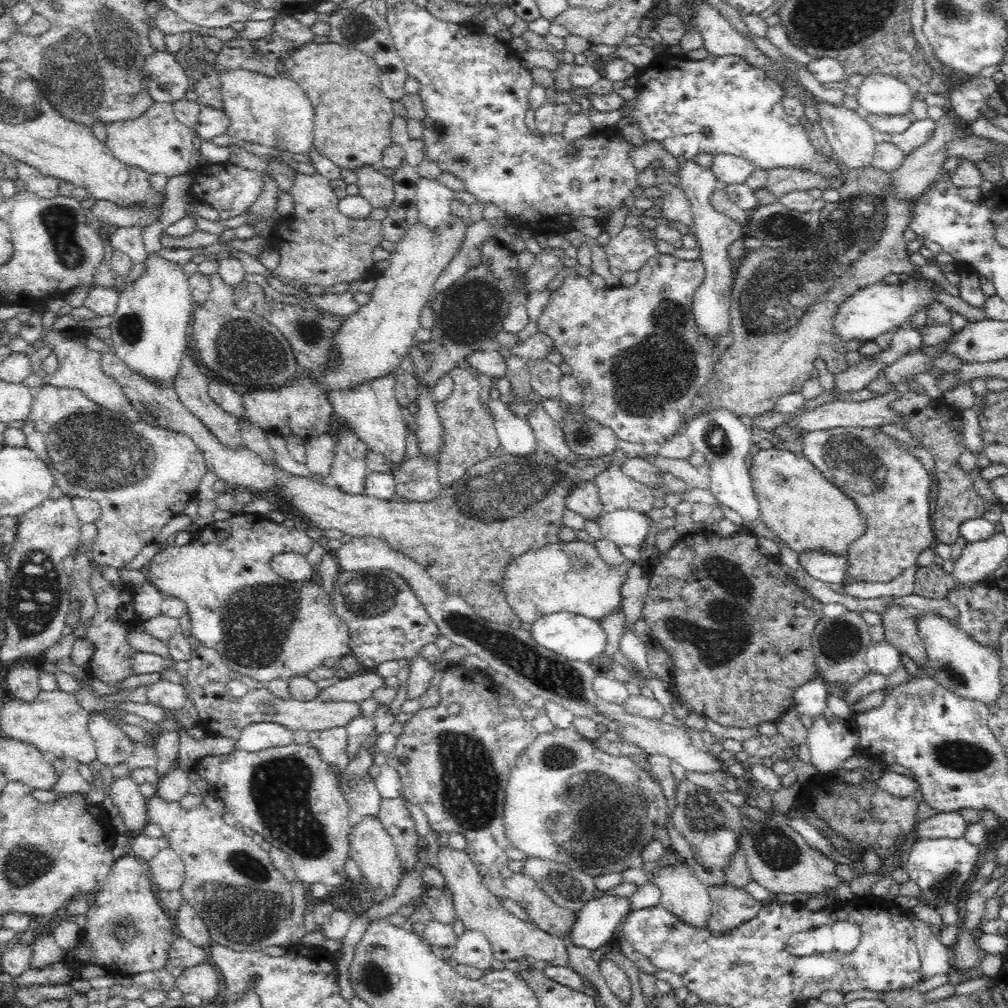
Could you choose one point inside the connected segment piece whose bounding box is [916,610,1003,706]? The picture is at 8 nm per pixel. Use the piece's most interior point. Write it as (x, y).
(959, 663)

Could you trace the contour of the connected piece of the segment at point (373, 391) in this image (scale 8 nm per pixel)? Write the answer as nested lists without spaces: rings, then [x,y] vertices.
[[[394,372],[360,383],[348,390],[331,390],[329,396],[334,416],[346,421],[352,431],[366,443],[368,450],[384,455],[390,460],[390,466],[403,462],[406,452],[406,423],[402,419],[402,406],[395,395],[396,377]]]

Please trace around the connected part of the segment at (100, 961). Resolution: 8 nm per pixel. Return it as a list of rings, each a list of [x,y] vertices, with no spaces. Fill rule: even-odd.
[[[129,853],[118,857],[110,867],[105,887],[95,895],[94,903],[86,915],[87,923],[81,929],[79,941],[84,941],[92,947],[92,962],[84,962],[84,966],[95,964],[107,968],[112,977],[116,974],[134,976],[164,968],[168,949],[177,930],[172,914],[158,905],[156,896],[152,893],[152,881],[146,862]]]

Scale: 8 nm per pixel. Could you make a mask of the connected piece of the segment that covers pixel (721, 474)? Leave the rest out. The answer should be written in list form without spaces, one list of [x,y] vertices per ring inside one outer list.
[[[726,409],[700,413],[685,424],[684,434],[691,440],[695,450],[705,456],[711,475],[709,489],[716,500],[736,510],[742,516],[746,527],[760,523],[759,501],[753,491],[749,468],[744,463],[744,457],[749,454],[752,433],[740,417]]]

